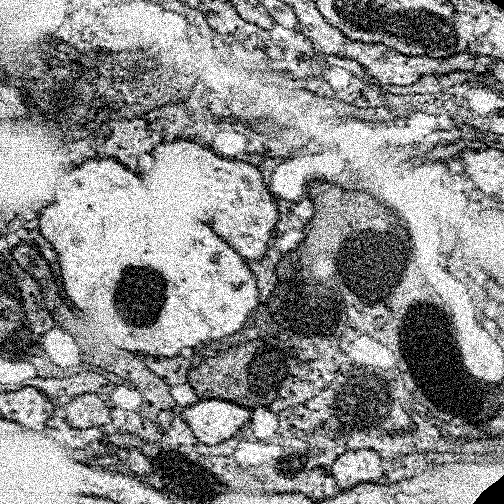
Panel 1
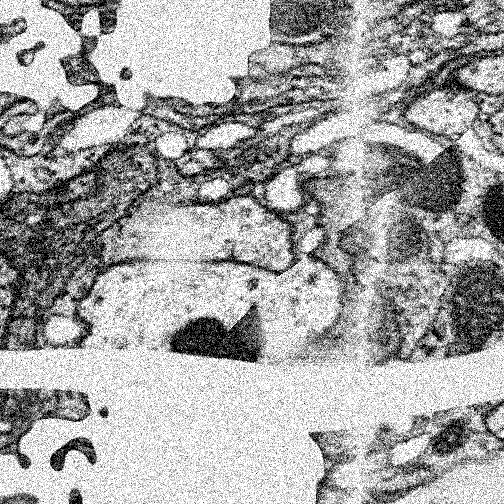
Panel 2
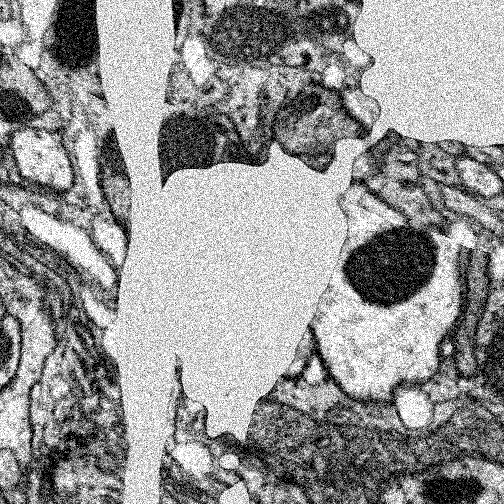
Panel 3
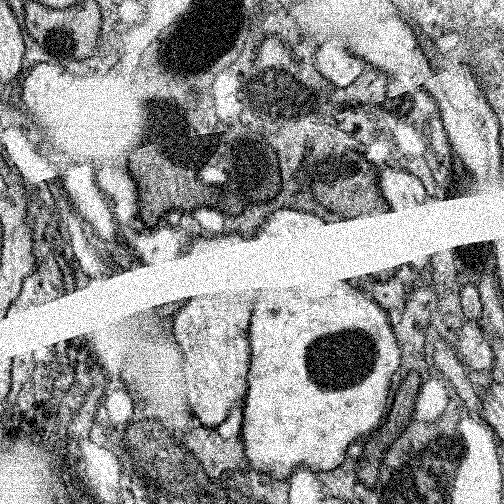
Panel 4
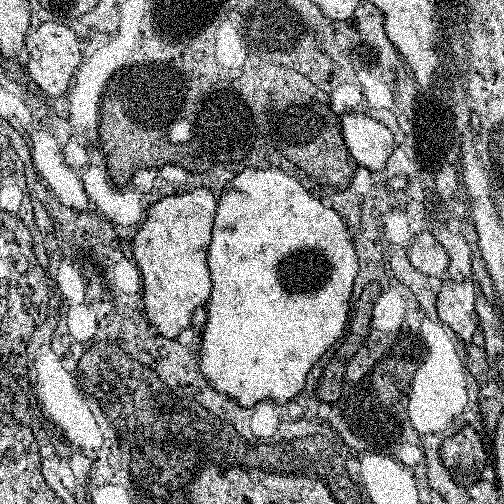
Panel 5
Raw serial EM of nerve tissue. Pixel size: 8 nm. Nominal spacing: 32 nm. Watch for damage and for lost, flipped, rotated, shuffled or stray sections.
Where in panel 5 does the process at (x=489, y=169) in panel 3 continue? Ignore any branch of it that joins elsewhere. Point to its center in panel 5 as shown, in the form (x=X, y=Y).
(x=430, y=258)

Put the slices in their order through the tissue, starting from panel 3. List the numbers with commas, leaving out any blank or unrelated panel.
3, 4, 2, 1, 5

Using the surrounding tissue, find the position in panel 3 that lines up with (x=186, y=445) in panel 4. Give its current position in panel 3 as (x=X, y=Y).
(x=276, y=401)

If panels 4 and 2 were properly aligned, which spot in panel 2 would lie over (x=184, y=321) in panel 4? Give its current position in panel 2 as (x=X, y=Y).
(x=247, y=207)

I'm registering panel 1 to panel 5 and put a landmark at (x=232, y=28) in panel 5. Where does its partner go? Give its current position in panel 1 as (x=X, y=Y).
(x=384, y=365)

